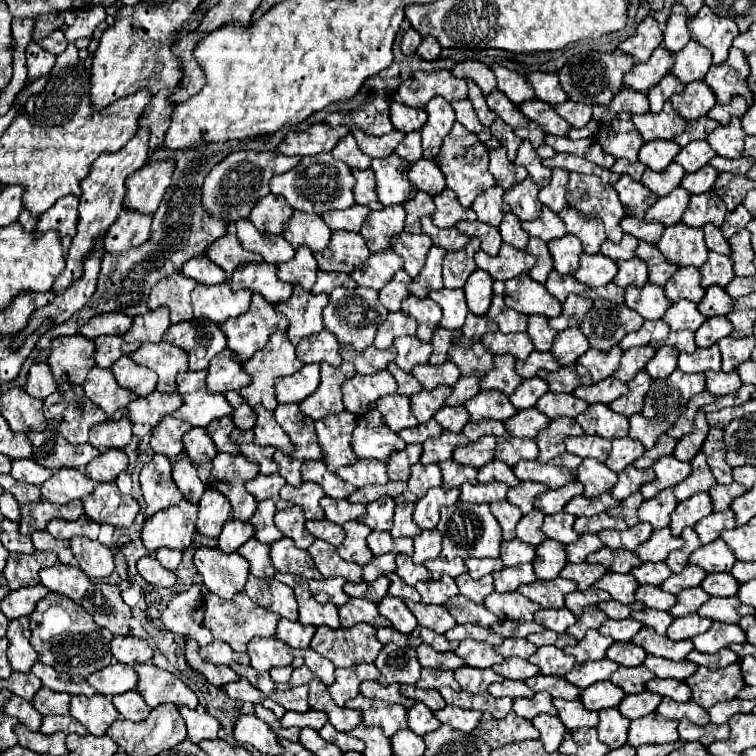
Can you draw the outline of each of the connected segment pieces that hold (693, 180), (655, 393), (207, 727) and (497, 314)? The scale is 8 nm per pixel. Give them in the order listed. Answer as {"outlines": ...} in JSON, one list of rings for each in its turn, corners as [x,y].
{"outlines":[[[[704,165],[704,169],[684,175],[682,187],[690,193],[706,193],[712,189],[716,177],[718,177],[718,169],[714,169],[712,165]]],[[[676,369],[670,377],[652,381],[642,415],[652,421],[676,423],[678,417],[684,413],[690,397],[702,393],[704,389],[706,389],[704,373],[690,375]]],[[[180,707],[180,713],[188,727],[188,739],[192,743],[200,743],[204,739],[216,739],[220,723],[210,713],[190,711],[188,707]]],[[[494,295],[492,297],[492,305],[486,313],[492,321],[498,323],[500,331],[502,333],[518,333],[518,331],[526,331],[526,325],[528,325],[528,315],[524,313],[518,313],[510,307],[506,307],[504,299],[500,295]]]]}

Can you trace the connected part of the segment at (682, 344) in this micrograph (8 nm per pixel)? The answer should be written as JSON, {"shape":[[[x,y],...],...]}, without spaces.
{"shape":[[[672,331],[668,335],[666,341],[652,341],[650,343],[654,349],[662,347],[662,345],[672,345],[684,353],[694,353],[696,351],[696,345],[694,345],[694,333],[692,331]]]}

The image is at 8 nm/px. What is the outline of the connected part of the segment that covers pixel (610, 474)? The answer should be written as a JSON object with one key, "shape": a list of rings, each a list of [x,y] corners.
{"shape":[[[584,459],[580,469],[578,469],[576,479],[580,483],[584,483],[584,487],[586,487],[584,495],[592,499],[592,497],[598,497],[598,495],[610,491],[616,485],[618,475],[612,469],[608,469],[604,463],[600,463],[600,461]]]}

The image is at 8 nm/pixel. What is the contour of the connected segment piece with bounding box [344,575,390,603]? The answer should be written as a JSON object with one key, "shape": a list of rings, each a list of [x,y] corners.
{"shape":[[[382,575],[382,577],[378,577],[378,579],[372,581],[372,583],[366,583],[366,581],[346,583],[346,585],[344,585],[344,591],[346,591],[348,597],[360,597],[360,599],[368,599],[368,601],[378,603],[380,599],[386,597],[388,585],[390,585],[390,579]]]}

